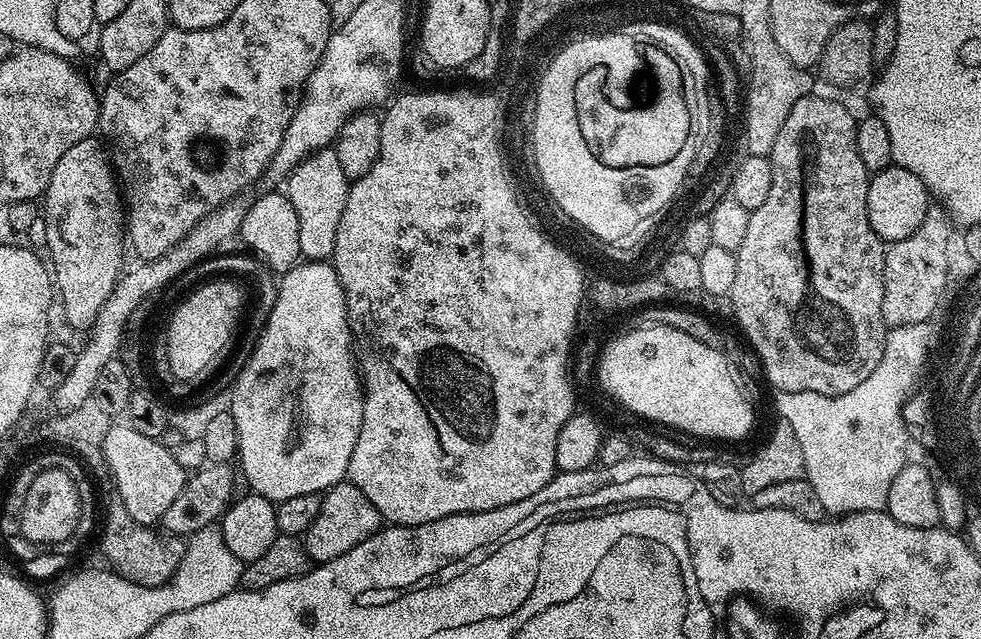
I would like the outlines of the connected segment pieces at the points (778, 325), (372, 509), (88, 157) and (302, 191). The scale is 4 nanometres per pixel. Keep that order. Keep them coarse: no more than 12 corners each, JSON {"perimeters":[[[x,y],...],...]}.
{"perimeters":[[[809,94],[798,230],[772,202],[732,312],[773,389],[837,396],[882,362],[886,244],[857,117]],[[350,482],[320,496],[302,537],[313,565],[354,550],[382,527]],[[103,143],[62,154],[42,198],[69,326],[91,329],[125,267]],[[335,147],[286,177],[305,261],[327,261],[350,182]]]}

